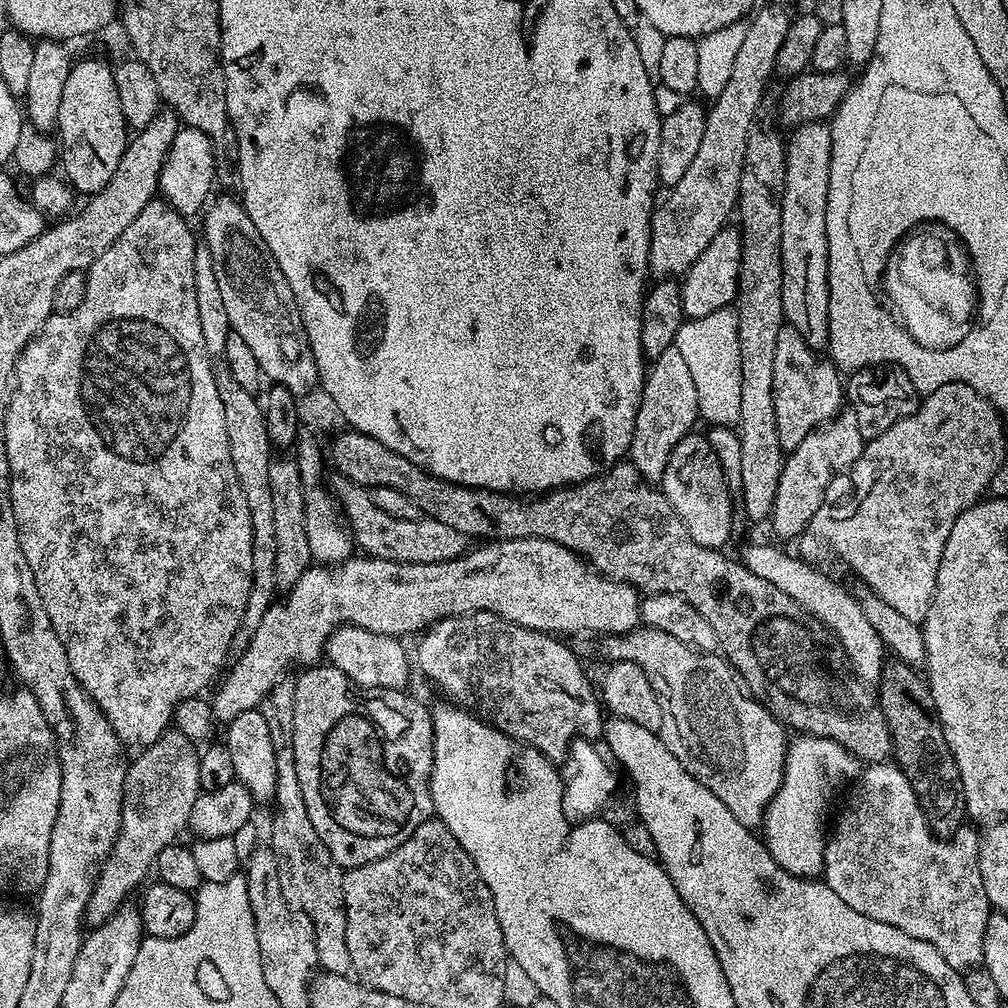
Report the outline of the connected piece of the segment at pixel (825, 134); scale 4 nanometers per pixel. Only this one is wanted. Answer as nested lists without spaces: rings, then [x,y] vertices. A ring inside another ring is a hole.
[[[811,120],[791,129],[784,149],[786,174],[780,194],[780,261],[782,262],[782,310],[785,321],[810,347],[820,350],[828,343],[828,243],[826,198],[830,186],[832,129]]]

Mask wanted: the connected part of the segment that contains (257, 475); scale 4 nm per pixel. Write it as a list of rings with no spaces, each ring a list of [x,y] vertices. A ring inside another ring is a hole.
[[[197,247],[194,254],[194,295],[198,301],[198,319],[202,325],[202,338],[206,338],[206,354],[212,363],[214,382],[218,386],[218,398],[222,398],[222,414],[226,414],[226,438],[230,438],[230,458],[234,462],[234,470],[238,474],[238,482],[242,486],[242,494],[246,494],[246,506],[250,506],[250,522],[252,523],[252,553],[254,554],[254,570],[250,598],[246,598],[246,610],[236,632],[234,641],[237,649],[243,650],[250,643],[254,630],[258,630],[258,622],[262,622],[262,614],[274,602],[277,595],[276,575],[274,574],[274,510],[270,503],[270,474],[268,466],[274,459],[274,449],[266,432],[264,409],[261,401],[253,393],[242,390],[238,382],[234,382],[234,374],[224,361],[226,338],[230,331],[228,315],[222,306],[222,294],[218,290],[218,278],[214,278],[213,263],[210,262],[210,250]]]

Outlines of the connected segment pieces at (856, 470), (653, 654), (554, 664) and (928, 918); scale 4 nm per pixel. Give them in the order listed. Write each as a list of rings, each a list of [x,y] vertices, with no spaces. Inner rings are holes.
[[[950,382],[931,389],[921,399],[918,410],[914,410],[914,414],[894,422],[894,426],[890,426],[890,430],[878,434],[878,438],[865,443],[862,454],[852,463],[850,469],[850,475],[852,475],[852,501],[841,512],[832,512],[829,516],[821,515],[819,517],[819,520],[821,520],[820,525],[818,525],[819,520],[815,525],[815,528],[817,527],[816,532],[832,547],[833,554],[860,579],[859,583],[861,585],[871,588],[872,592],[882,602],[894,606],[894,610],[898,610],[898,614],[908,616],[911,613],[912,604],[916,604],[915,615],[917,617],[922,618],[926,614],[926,610],[934,598],[934,586],[938,578],[938,562],[942,562],[942,549],[946,546],[946,538],[950,538],[950,530],[954,527],[954,522],[958,522],[961,514],[987,493],[984,492],[987,488],[989,491],[990,485],[995,481],[997,472],[1000,471],[1002,462],[1006,459],[1003,423],[1005,424],[1005,421],[992,405],[992,401],[986,399],[978,390],[974,390],[962,382]]]
[[[637,626],[631,632],[608,634],[603,640],[600,652],[605,656],[605,661],[634,662],[642,666],[646,678],[650,678],[650,686],[654,686],[654,694],[662,706],[662,726],[658,735],[670,754],[674,754],[674,758],[678,758],[686,771],[702,782],[702,786],[706,786],[714,798],[722,798],[726,810],[730,810],[730,814],[734,814],[742,826],[755,829],[763,821],[764,811],[768,809],[784,777],[785,727],[763,704],[746,694],[735,668],[723,655],[697,652],[670,634],[647,626]]]
[[[471,612],[465,616],[448,616],[444,620],[437,620],[419,637],[420,645],[414,648],[414,664],[420,667],[420,672],[441,692],[441,697],[447,698],[451,703],[461,707],[465,712],[471,712],[479,720],[484,720],[491,728],[497,728],[502,734],[510,738],[520,740],[524,744],[529,744],[534,750],[541,752],[550,763],[560,766],[568,759],[568,748],[577,737],[595,738],[603,733],[606,723],[605,713],[602,711],[601,701],[598,699],[597,689],[594,684],[588,681],[588,676],[584,673],[584,668],[580,665],[580,660],[563,644],[563,639],[547,632],[535,632],[529,628],[518,626],[514,622],[504,620],[501,616],[495,616],[489,612]]]
[[[895,762],[868,764],[856,777],[848,794],[848,805],[841,810],[840,817],[836,820],[836,833],[833,836],[831,833],[827,837],[824,846],[823,883],[828,884],[830,890],[834,890],[834,894],[838,894],[838,898],[842,898],[842,902],[846,902],[846,906],[850,906],[850,910],[858,910],[858,914],[866,914],[866,918],[874,918],[874,922],[886,922],[886,926],[894,926],[898,930],[910,934],[910,938],[922,938],[922,942],[927,947],[938,950],[938,954],[942,954],[942,958],[946,958],[946,962],[950,962],[952,969],[967,970],[983,965],[984,935],[986,934],[986,922],[990,915],[990,905],[986,898],[986,886],[982,886],[980,859],[978,858],[978,850],[980,849],[978,832],[968,828],[969,826],[962,826],[950,838],[934,835],[926,822],[924,811],[920,809],[920,803],[906,778],[906,774]]]

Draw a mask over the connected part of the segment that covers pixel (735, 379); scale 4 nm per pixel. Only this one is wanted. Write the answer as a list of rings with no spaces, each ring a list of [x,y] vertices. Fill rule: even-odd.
[[[731,307],[720,308],[714,314],[706,314],[706,318],[698,318],[697,320],[685,319],[684,325],[678,330],[676,335],[675,346],[678,350],[682,352],[683,360],[687,363],[687,369],[690,370],[691,377],[694,378],[695,389],[697,390],[698,396],[698,406],[699,415],[707,422],[709,425],[729,425],[736,426],[740,423],[740,407],[742,406],[742,370],[740,369],[740,347],[738,346],[738,330],[736,329],[736,321],[738,319],[737,313],[733,311]]]

